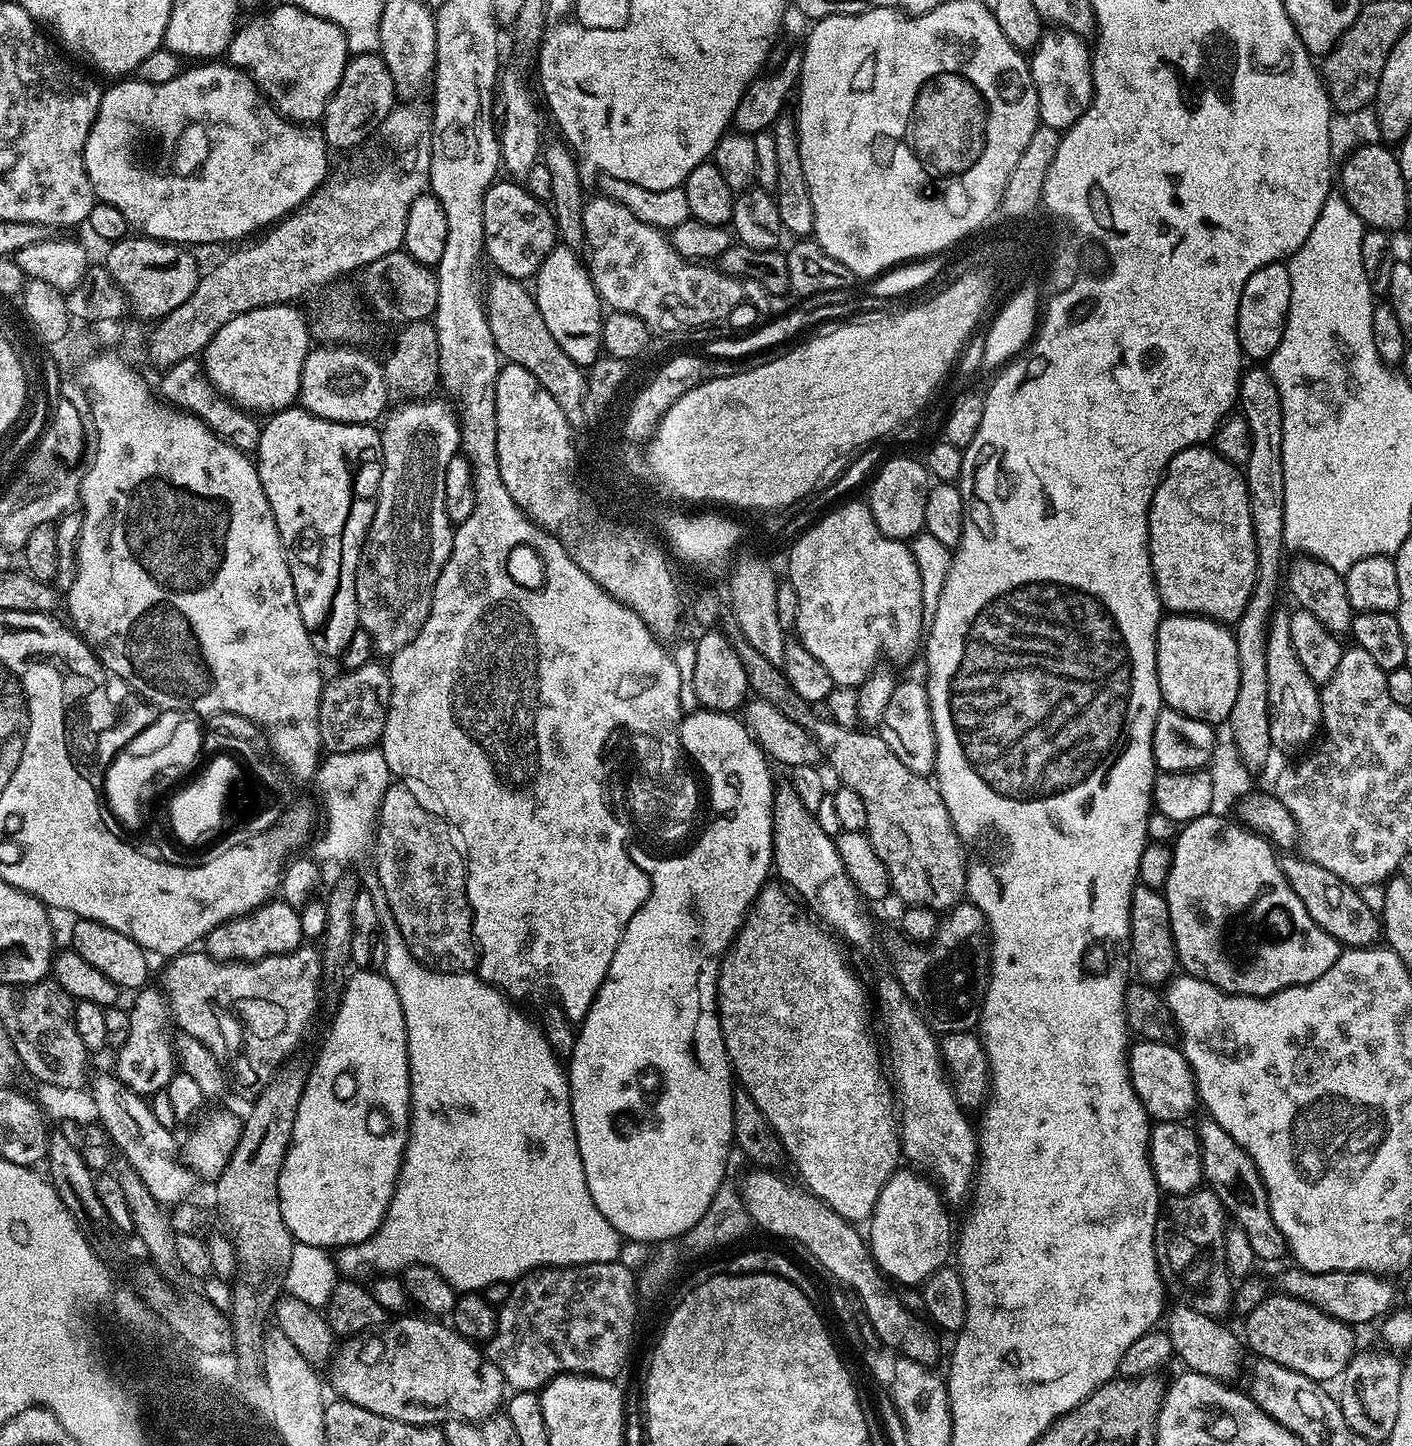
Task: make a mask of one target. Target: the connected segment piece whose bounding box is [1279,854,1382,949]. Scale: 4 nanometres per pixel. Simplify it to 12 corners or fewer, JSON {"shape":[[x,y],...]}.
{"shape":[[1299,854],[1279,861],[1306,914],[1345,949],[1382,921],[1338,874]]}

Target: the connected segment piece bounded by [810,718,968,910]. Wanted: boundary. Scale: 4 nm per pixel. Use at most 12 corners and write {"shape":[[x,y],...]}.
{"shape":[[810,731],[862,797],[905,905],[947,910],[966,849],[940,789],[875,731]]}

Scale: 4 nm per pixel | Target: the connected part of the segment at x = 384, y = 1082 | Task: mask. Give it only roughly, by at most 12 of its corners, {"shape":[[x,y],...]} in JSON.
{"shape":[[347,977],[278,1174],[295,1243],[380,1229],[412,1116],[402,1002]]}

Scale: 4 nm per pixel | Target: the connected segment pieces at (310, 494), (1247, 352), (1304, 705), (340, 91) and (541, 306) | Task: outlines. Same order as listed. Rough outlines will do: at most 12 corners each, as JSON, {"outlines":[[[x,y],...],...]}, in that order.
{"outlines":[[[302,406],[263,421],[254,463],[314,650],[357,639],[366,538],[342,454],[372,424]],[[1287,263],[1246,278],[1238,302],[1240,351],[1264,362],[1288,329]],[[1287,619],[1268,628],[1273,749],[1292,752],[1322,721],[1320,688],[1302,670]],[[375,52],[344,67],[322,117],[329,149],[356,148],[397,107]],[[567,244],[534,277],[536,305],[562,354],[602,355],[602,301]]]}

